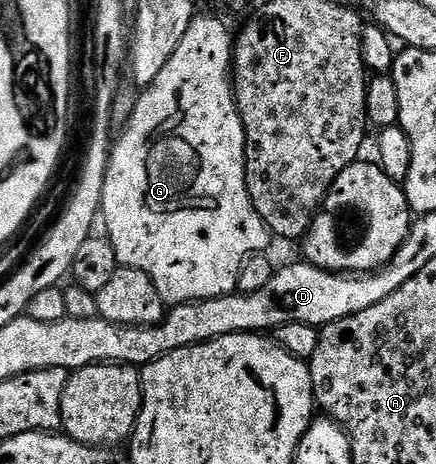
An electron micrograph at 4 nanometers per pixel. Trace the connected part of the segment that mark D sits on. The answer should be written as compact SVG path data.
M403 244L387 264L364 273L335 273L299 261L292 267L275 270L267 286L259 291L244 293L246 327L250 332L266 333L288 323L308 323L318 329L375 306L407 281L406 246Z

